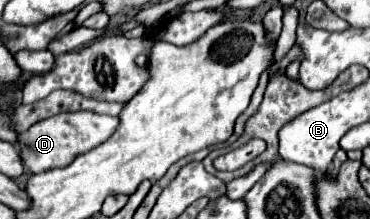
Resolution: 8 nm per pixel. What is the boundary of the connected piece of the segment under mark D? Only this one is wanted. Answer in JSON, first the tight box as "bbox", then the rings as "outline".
{"bbox":[17,112,117,174],"outline":[[[65,112],[57,114],[51,118],[45,118],[37,124],[33,124],[27,132],[23,132],[17,142],[19,142],[19,154],[25,166],[27,174],[37,174],[45,172],[49,168],[61,168],[73,162],[77,154],[83,154],[101,142],[105,142],[113,130],[117,128],[117,118],[115,116],[101,116],[93,112]]]}

